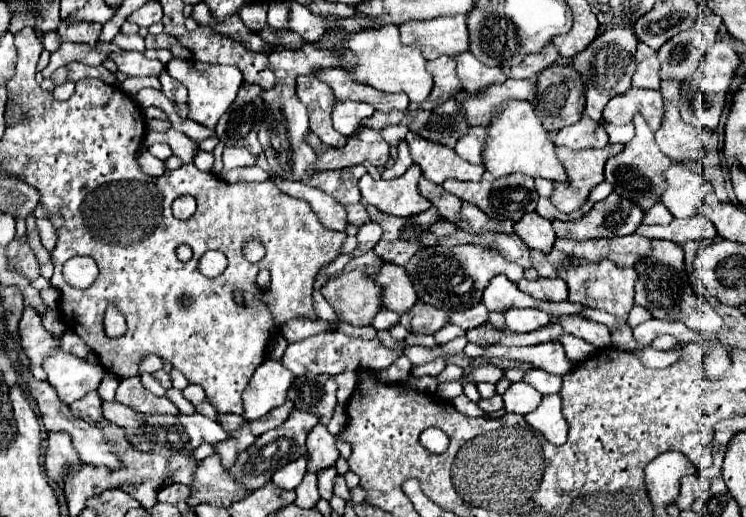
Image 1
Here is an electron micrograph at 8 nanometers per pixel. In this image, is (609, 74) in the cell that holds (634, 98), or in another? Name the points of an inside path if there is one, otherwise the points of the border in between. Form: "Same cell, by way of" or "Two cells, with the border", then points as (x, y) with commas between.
Two cells, with the border (603, 121), (603, 111), (606, 104), (612, 98), (626, 94), (632, 87)

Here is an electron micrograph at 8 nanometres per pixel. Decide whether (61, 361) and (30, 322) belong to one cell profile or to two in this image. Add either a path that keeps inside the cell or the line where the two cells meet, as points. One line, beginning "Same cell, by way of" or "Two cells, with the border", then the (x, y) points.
Two cells, with the border (47, 381), (46, 373), (42, 368), (42, 362), (59, 347)

